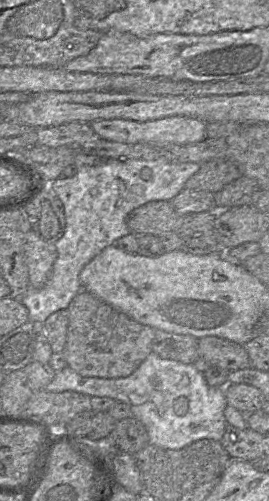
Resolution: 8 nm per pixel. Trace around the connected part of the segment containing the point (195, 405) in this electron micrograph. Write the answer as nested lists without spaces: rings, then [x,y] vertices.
[[[150,353],[140,366],[125,378],[82,377],[68,366],[56,372],[46,386],[49,392],[74,391],[90,397],[108,397],[127,404],[133,416],[145,427],[149,444],[179,450],[196,441],[210,439],[221,443],[227,423],[224,388],[207,385],[203,373],[192,364],[162,359]]]

